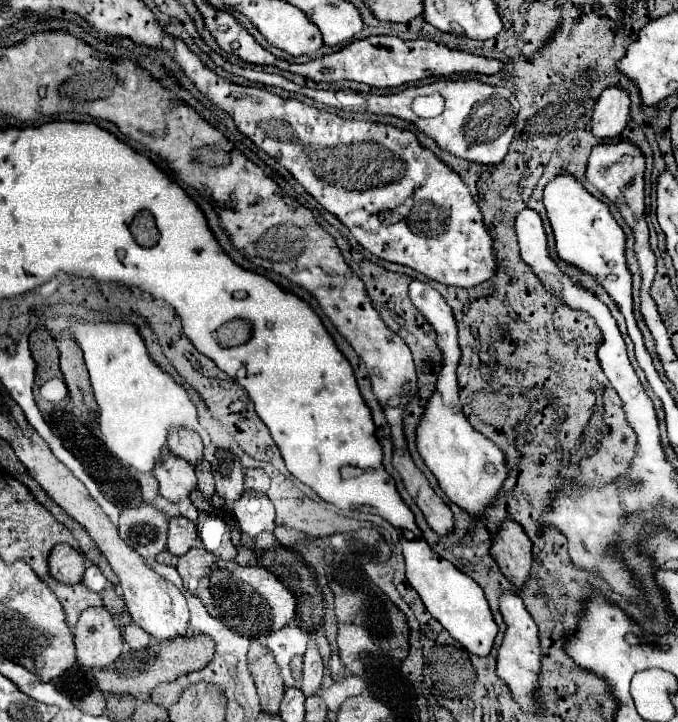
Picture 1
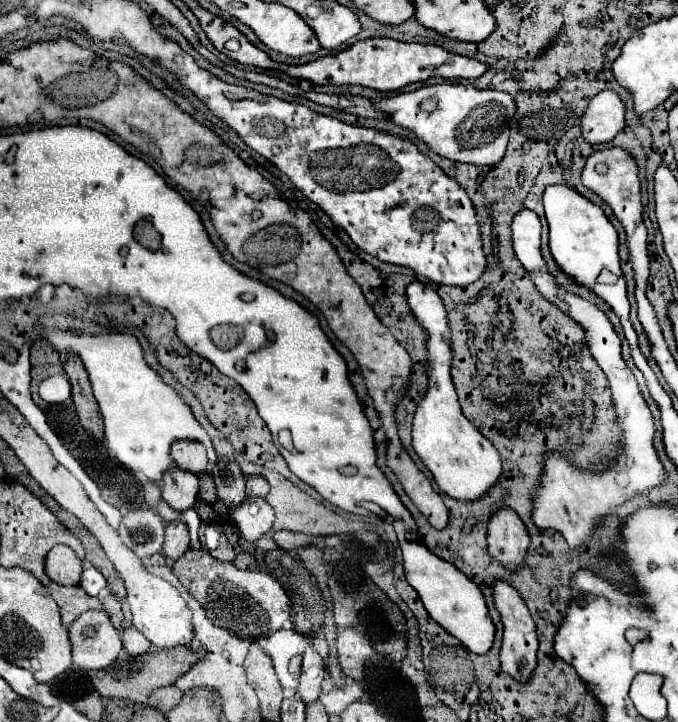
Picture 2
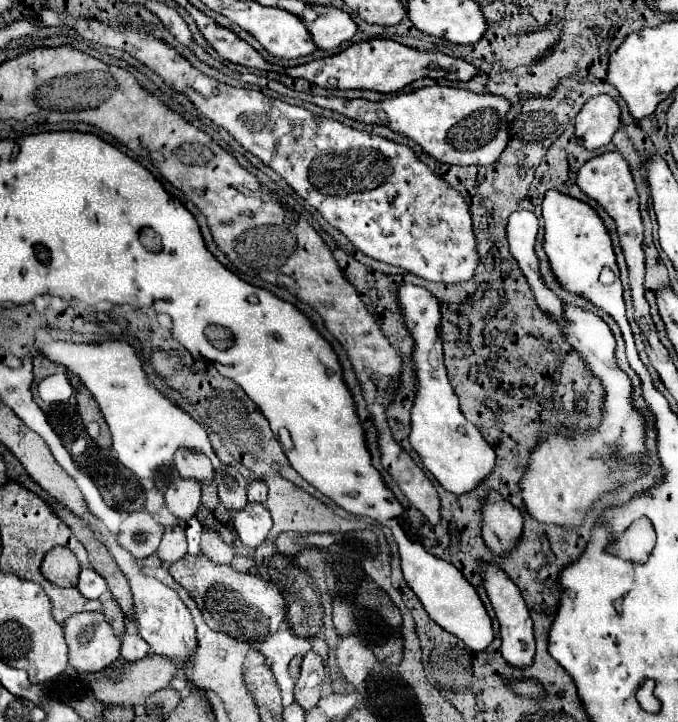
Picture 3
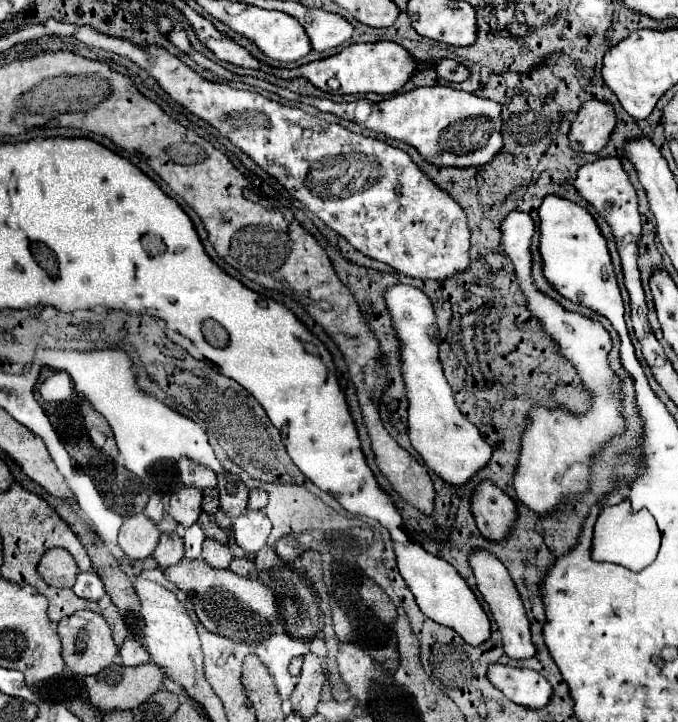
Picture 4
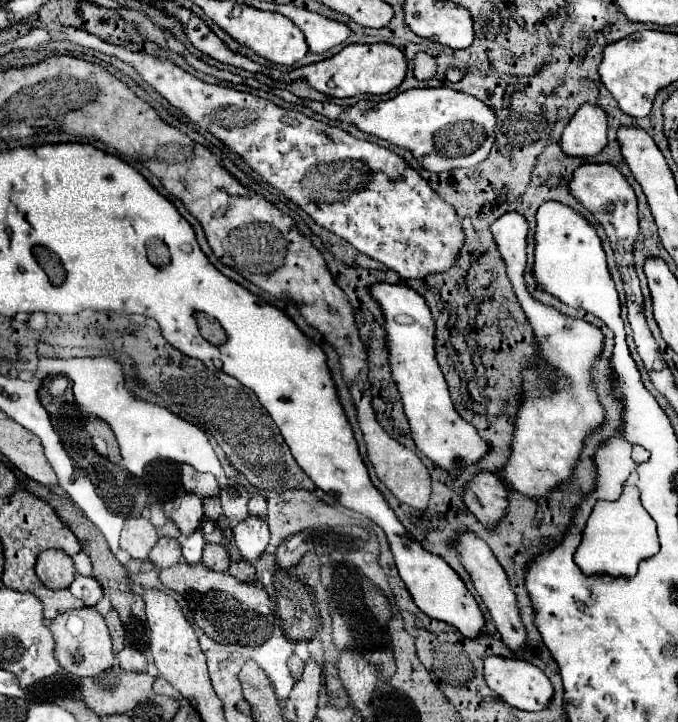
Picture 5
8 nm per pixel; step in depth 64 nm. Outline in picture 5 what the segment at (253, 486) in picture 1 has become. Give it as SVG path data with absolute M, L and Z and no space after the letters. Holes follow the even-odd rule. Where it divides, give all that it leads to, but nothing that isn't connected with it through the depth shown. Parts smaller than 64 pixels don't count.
M254 494L248 502L248 512L256 516L266 516L266 498L260 494Z

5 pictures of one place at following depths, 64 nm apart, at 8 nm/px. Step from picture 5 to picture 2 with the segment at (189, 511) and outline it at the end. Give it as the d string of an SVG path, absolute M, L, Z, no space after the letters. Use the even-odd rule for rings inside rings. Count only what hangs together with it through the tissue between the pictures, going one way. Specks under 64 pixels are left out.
M178 466L168 468L162 474L162 498L170 504L174 510L188 510L194 506L198 496L198 476L182 470Z

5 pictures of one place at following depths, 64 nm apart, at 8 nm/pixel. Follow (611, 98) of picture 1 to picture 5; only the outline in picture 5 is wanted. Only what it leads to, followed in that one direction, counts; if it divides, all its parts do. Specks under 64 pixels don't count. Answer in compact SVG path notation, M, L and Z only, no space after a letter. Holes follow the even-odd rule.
M584 104L562 134L562 148L570 156L594 156L608 144L608 116L596 104Z

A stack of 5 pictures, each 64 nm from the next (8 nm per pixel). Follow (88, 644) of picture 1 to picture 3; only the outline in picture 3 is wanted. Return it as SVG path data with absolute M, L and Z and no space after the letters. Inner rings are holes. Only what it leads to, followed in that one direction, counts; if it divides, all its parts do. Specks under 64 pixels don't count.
M82 612L64 622L70 666L78 672L100 672L120 654L120 640L102 612Z

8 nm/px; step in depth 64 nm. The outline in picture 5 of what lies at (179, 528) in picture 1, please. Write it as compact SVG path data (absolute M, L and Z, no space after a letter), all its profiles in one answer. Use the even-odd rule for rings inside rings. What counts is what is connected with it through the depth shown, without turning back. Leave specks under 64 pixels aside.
M162 536L162 538L156 542L156 548L152 548L150 560L154 562L156 570L164 570L164 568L168 568L168 566L174 566L176 562L182 560L180 542L178 542L176 538L166 538L166 536Z

